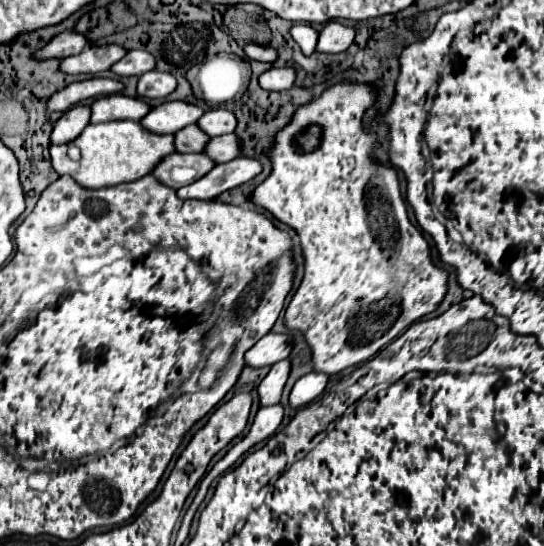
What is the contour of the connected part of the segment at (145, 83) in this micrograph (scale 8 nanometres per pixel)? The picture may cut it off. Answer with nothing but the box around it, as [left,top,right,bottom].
[137,69,177,99]

